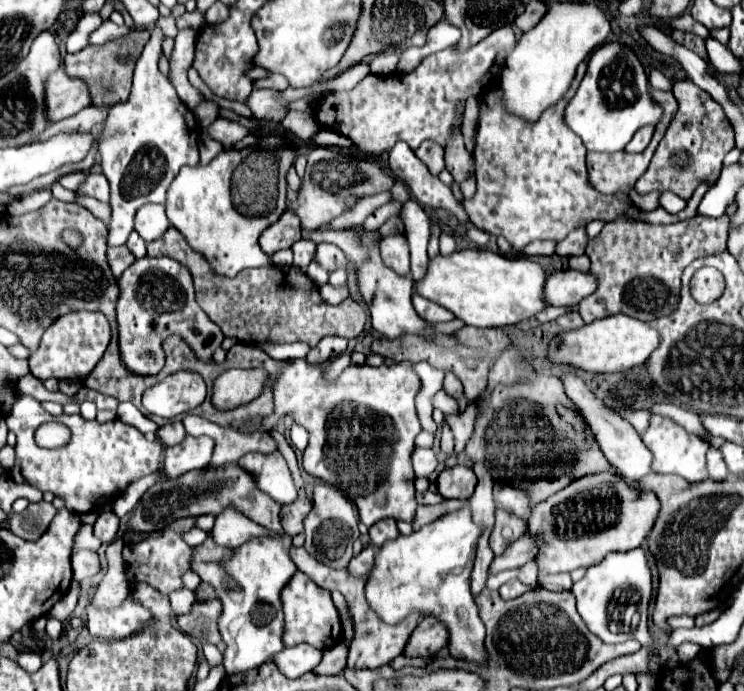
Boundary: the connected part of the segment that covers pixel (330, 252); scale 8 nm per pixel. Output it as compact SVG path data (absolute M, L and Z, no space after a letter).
M318 243L318 251L316 251L316 263L320 267L324 267L326 271L336 271L340 267L346 267L348 261L344 257L344 253L332 245L332 243Z

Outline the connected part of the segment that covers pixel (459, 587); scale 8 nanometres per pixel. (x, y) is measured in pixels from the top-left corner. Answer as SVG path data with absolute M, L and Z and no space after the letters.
M460 509L456 513L448 513L434 523L422 527L420 531L414 531L410 537L396 537L392 541L386 541L376 551L376 561L372 571L366 579L366 603L370 609L388 625L396 625L404 621L408 615L430 615L436 617L440 623L448 629L448 653L454 657L466 657L470 661L484 661L484 623L478 617L476 603L470 593L470 573L474 567L474 555L476 555L476 541L480 537L480 525L476 525L470 517L470 509Z

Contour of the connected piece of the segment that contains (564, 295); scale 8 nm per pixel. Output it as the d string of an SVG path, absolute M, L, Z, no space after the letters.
M558 271L546 275L544 301L554 307L576 307L586 295L596 291L596 279L590 273Z

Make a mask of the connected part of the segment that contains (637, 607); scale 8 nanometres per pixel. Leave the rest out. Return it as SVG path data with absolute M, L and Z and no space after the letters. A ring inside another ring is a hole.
M632 549L626 553L608 553L598 565L592 565L578 583L574 583L572 591L578 599L578 613L580 613L580 617L584 617L586 627L594 635L598 635L604 643L622 643L628 639L638 639L644 647L652 649L654 643L652 643L648 627L646 627L648 601L650 601L650 593L652 593L652 575L650 575L650 567L646 563L644 549ZM614 611L618 611L618 633L610 627L614 621L612 619Z

